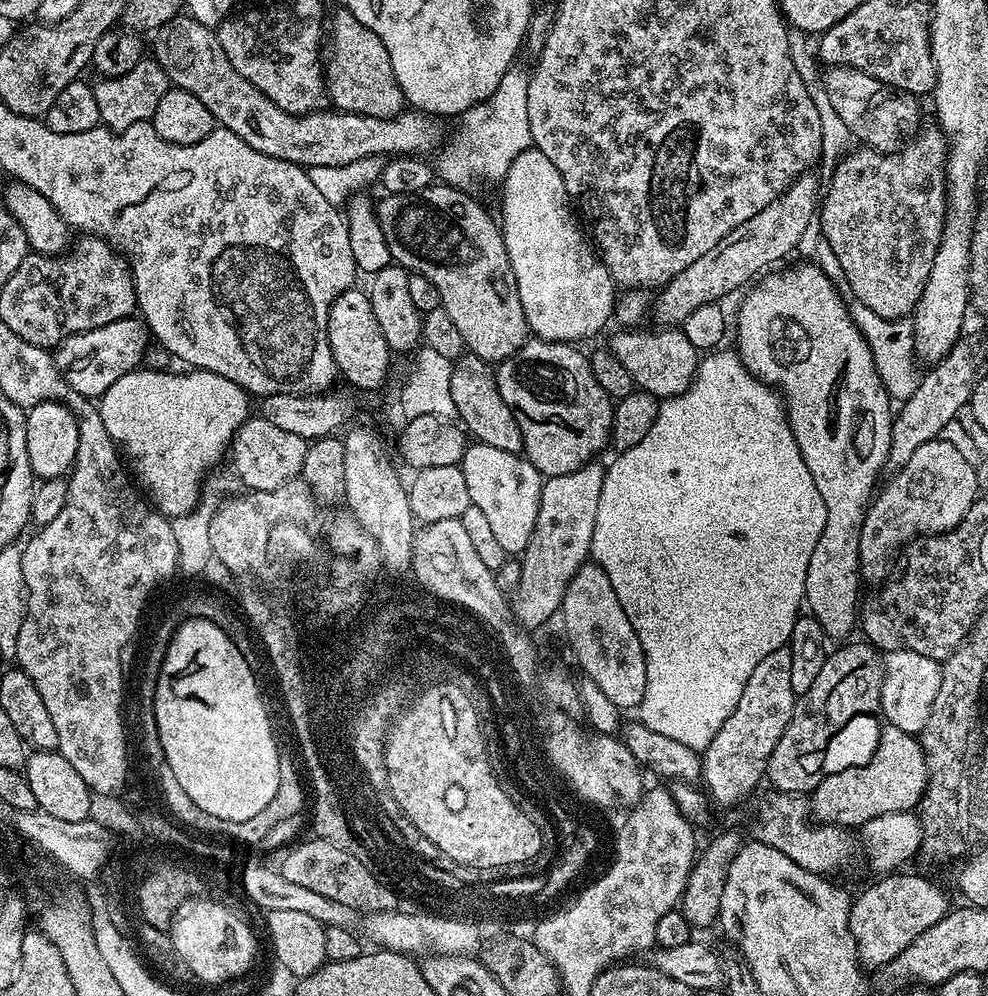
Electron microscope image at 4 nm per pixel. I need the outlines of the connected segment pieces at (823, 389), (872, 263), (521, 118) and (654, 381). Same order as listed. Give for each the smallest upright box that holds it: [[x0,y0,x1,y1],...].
[[734,262,894,641],[818,126,948,320],[434,68,533,190],[610,327,698,398]]

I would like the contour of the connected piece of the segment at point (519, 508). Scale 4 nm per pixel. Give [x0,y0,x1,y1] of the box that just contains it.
[458,442,544,554]

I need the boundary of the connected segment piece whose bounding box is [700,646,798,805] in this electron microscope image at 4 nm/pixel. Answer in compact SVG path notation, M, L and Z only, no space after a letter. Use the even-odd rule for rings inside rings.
M787 646L774 650L774 654L766 654L766 658L754 666L754 674L750 674L746 686L742 686L742 698L738 698L734 714L722 722L718 734L714 734L710 746L702 752L702 788L713 805L736 804L759 780L765 779L768 759L790 722L797 695L790 686L790 650Z

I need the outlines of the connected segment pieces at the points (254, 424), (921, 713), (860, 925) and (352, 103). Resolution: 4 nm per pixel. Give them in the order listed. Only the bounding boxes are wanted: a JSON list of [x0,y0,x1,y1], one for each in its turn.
[[230,418,309,492],[880,650,941,734],[850,874,950,969],[326,7,406,118]]

